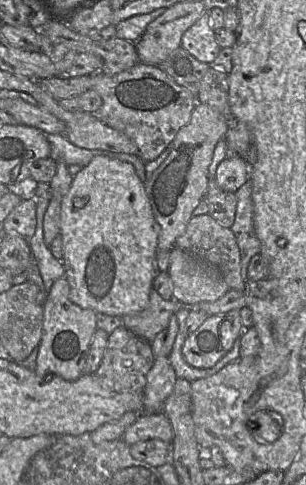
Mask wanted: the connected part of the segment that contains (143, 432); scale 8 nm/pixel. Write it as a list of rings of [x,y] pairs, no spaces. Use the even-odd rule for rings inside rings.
[[[163,412],[140,414],[140,417],[125,431],[122,440],[128,445],[151,439],[172,443],[174,432],[168,417]]]

